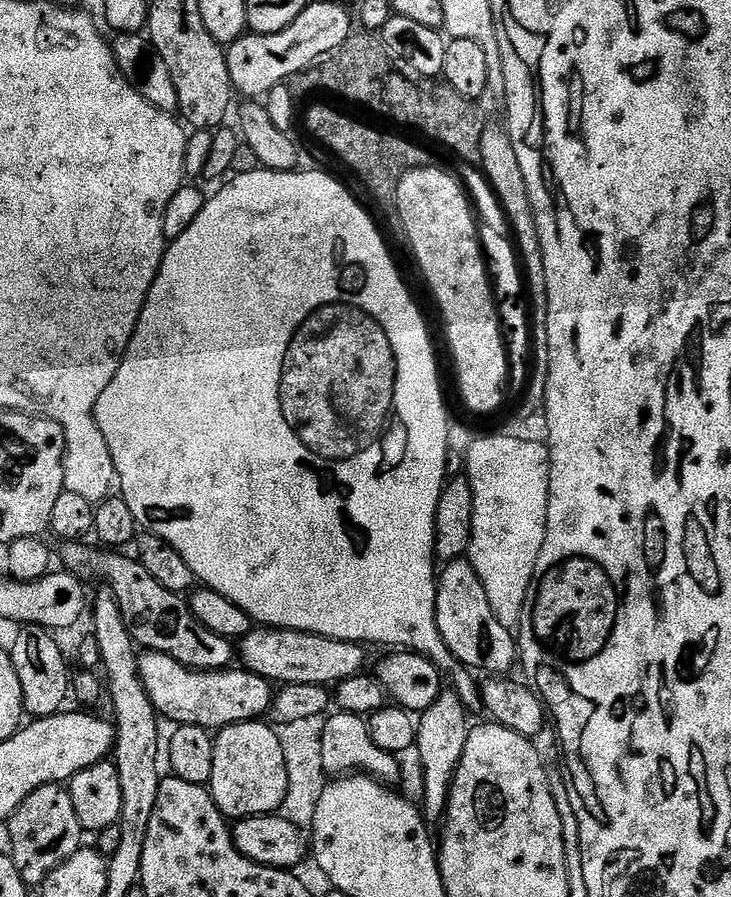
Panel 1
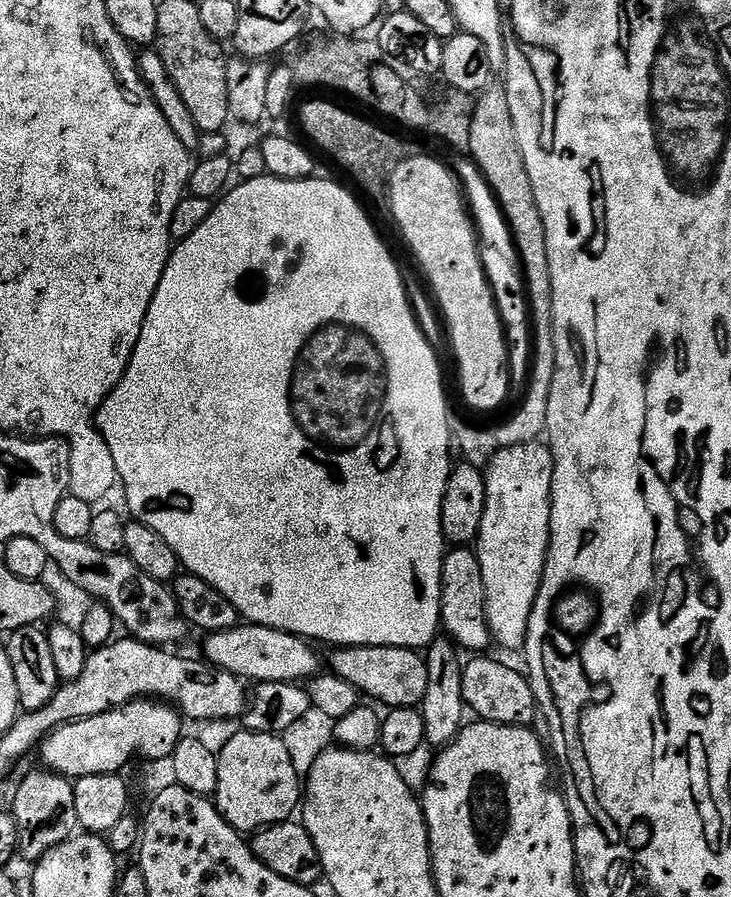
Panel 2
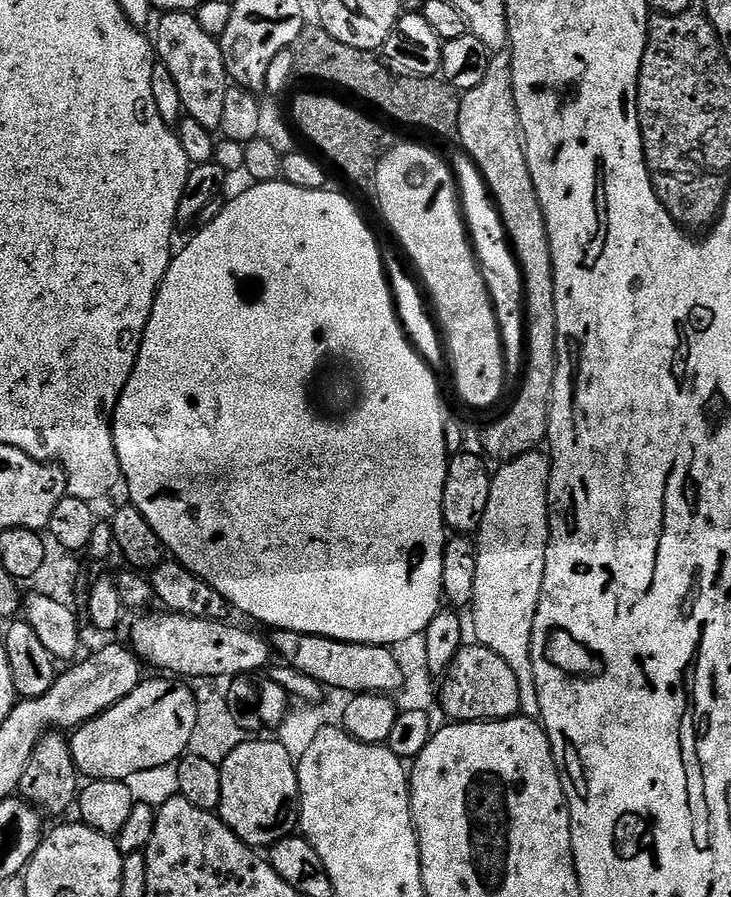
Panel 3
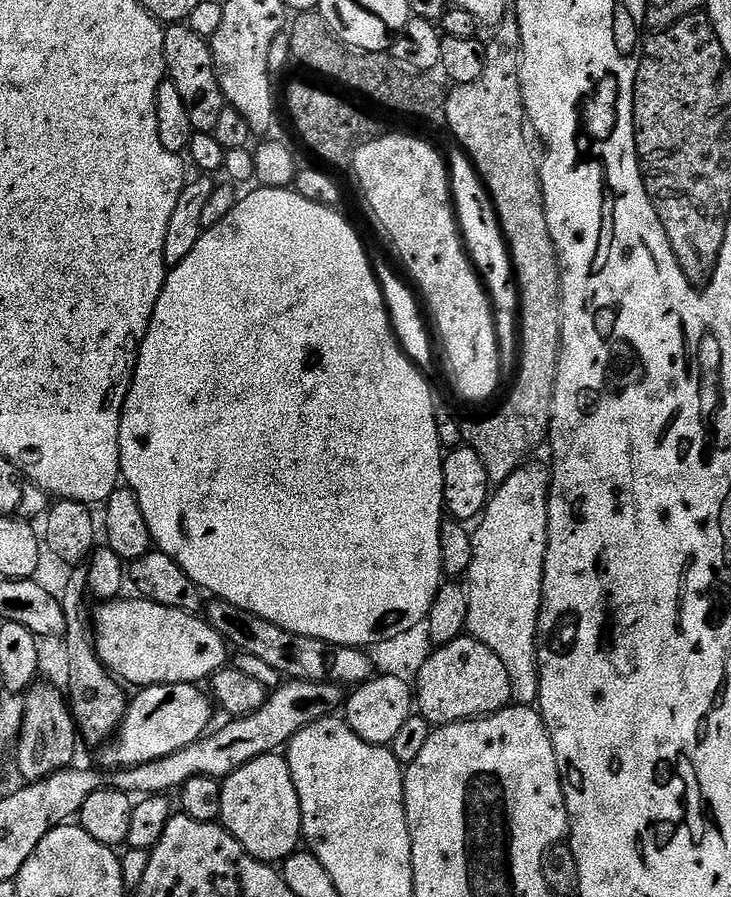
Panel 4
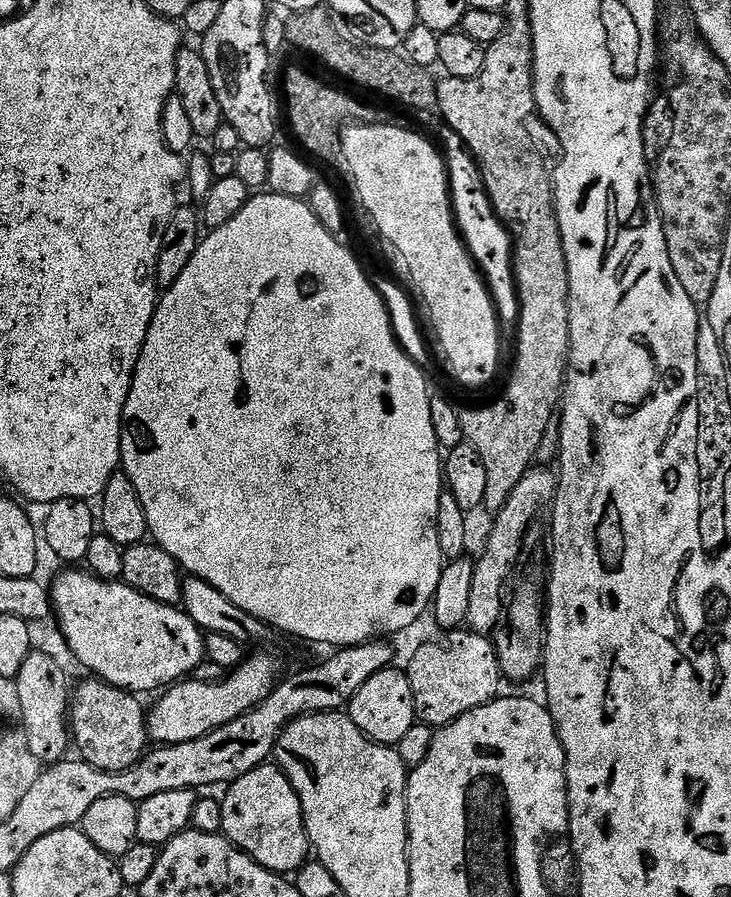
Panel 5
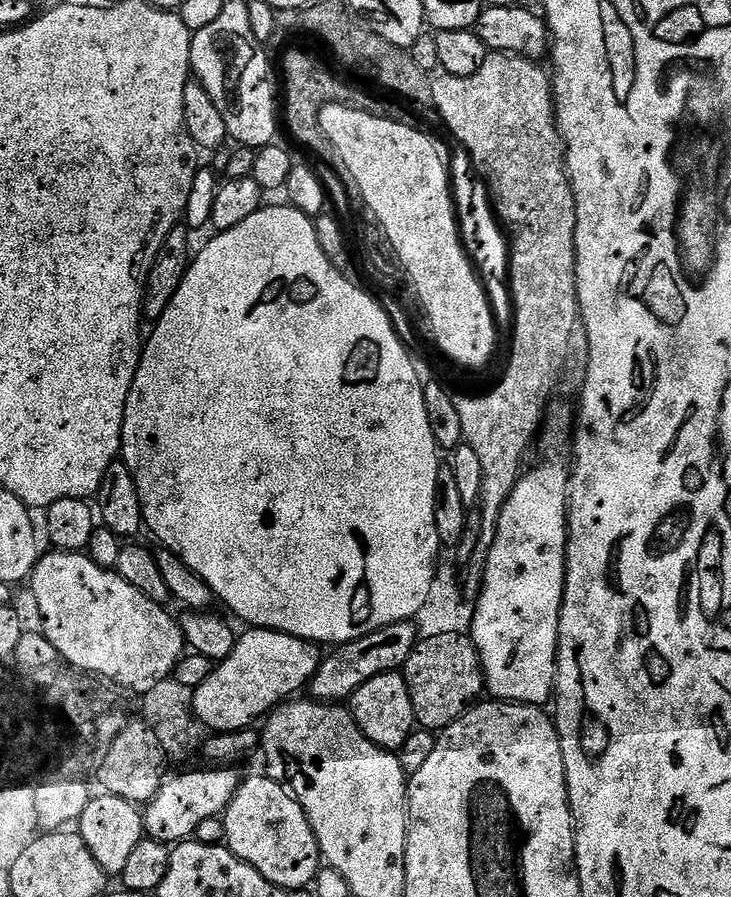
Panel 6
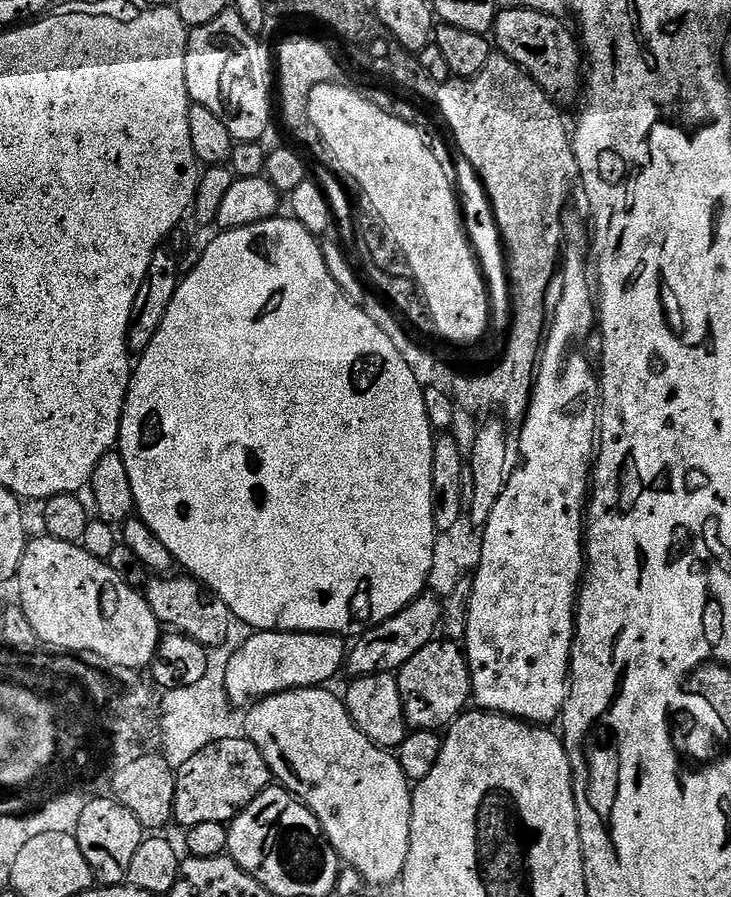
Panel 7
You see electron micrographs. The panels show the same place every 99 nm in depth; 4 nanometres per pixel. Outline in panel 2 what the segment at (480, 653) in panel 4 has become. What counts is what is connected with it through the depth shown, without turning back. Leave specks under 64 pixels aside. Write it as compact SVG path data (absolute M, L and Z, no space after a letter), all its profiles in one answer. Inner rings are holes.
M480 654L472 661L463 665L461 674L461 688L464 695L464 703L469 709L472 708L477 712L481 721L490 724L510 724L513 726L528 726L533 722L532 719L537 719L538 709L536 706L536 695L532 689L532 685L528 682L528 677L523 671L515 672L508 664L503 664L500 660L491 660L491 655Z

